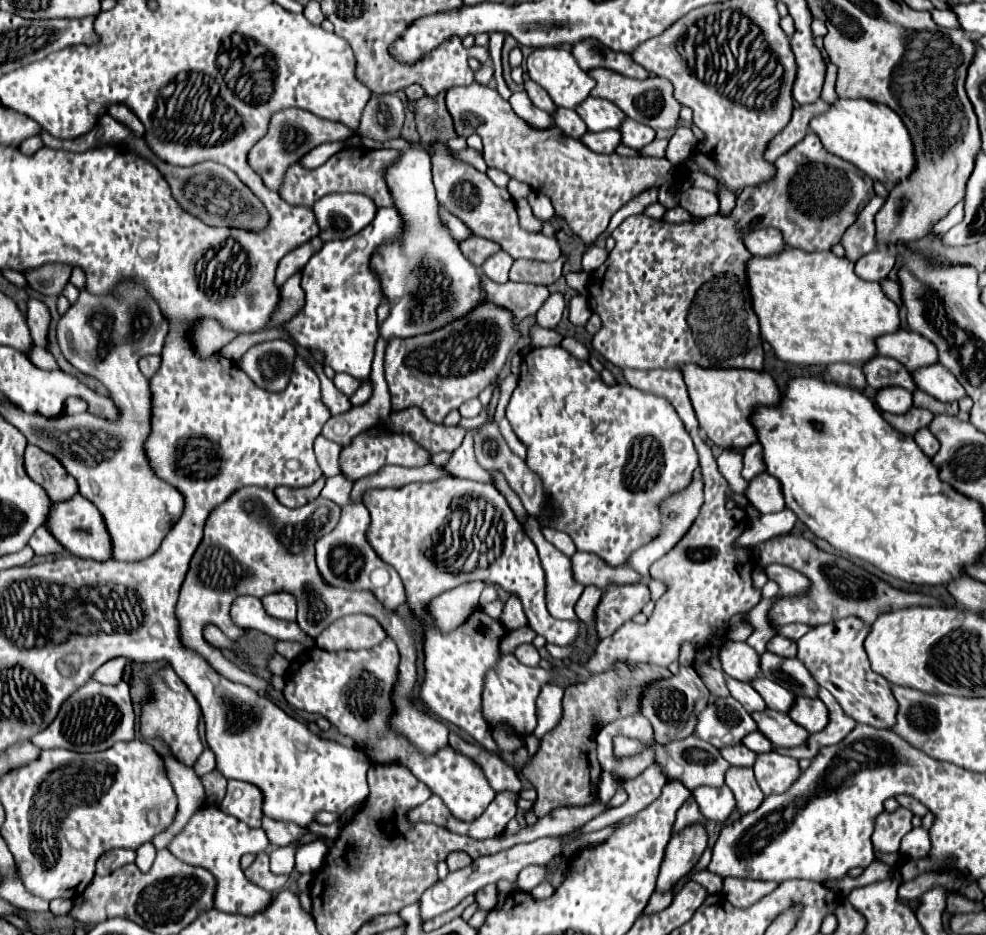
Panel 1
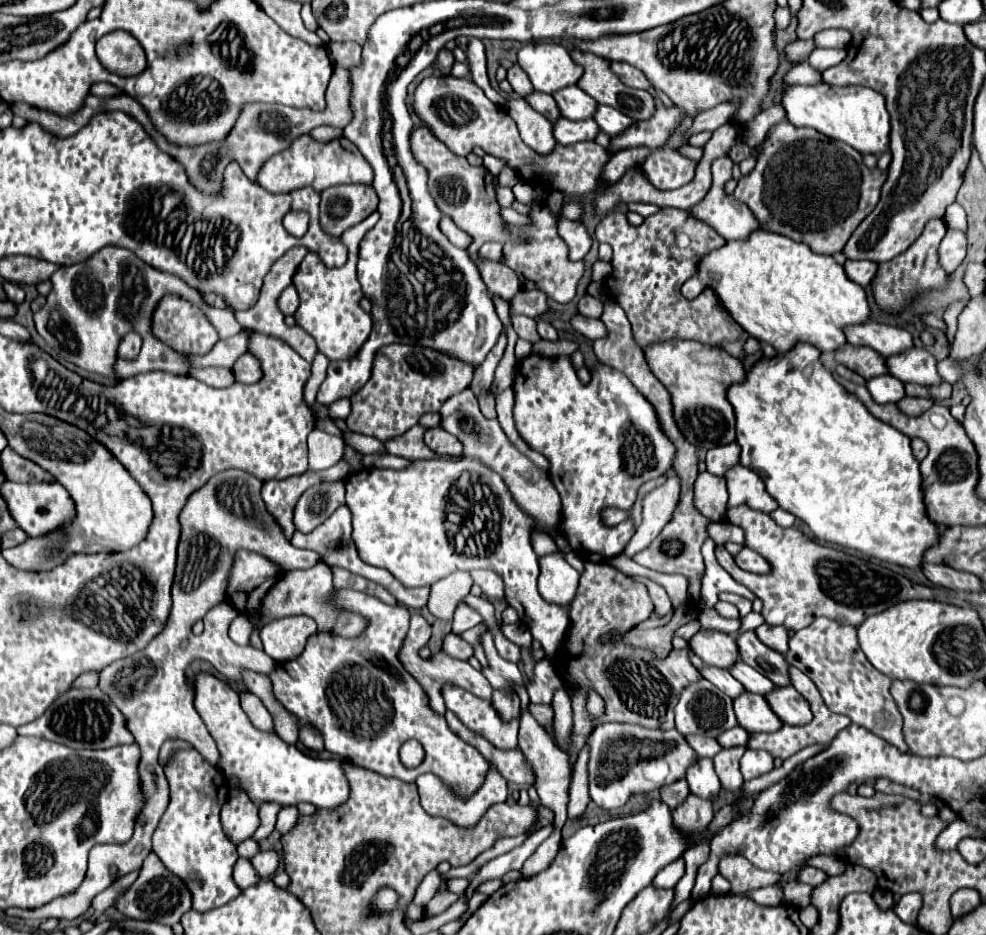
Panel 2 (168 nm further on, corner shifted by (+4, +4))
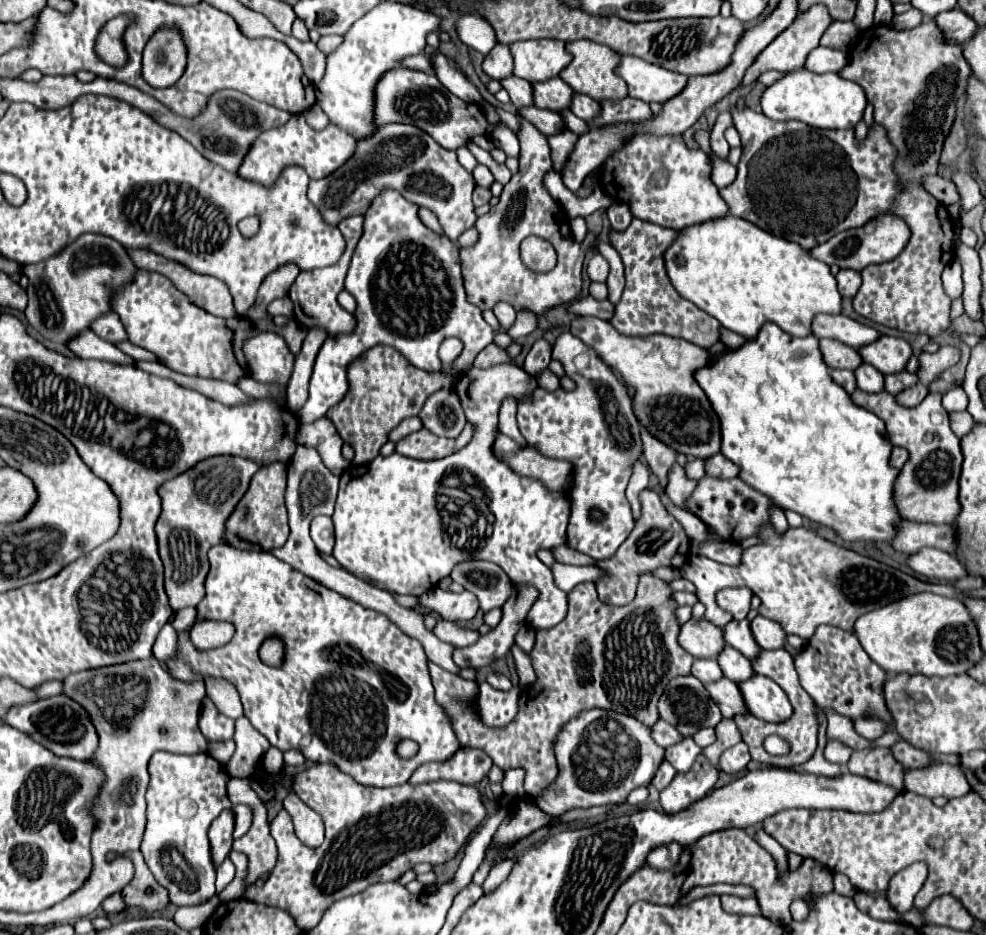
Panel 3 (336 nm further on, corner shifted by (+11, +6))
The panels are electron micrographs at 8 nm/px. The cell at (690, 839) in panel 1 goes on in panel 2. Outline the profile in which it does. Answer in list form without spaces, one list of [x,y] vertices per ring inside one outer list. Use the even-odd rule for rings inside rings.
[[[689,794],[683,804],[671,810],[671,814],[673,814],[673,822],[677,828],[697,834],[705,830],[705,826],[709,826],[709,822],[715,816],[713,800],[697,798],[695,794]]]

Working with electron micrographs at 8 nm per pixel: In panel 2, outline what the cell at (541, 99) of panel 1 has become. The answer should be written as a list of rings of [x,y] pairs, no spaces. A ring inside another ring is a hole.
[[[513,64],[511,68],[507,68],[507,80],[509,80],[511,88],[515,90],[515,94],[519,94],[519,96],[525,96],[533,90],[531,80],[527,78],[527,74],[521,70],[519,64]]]

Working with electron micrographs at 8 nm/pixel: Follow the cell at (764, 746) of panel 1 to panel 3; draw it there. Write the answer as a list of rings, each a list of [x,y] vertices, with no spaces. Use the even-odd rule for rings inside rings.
[[[702,728],[694,734],[694,742],[700,746],[700,748],[706,748],[714,742],[714,728]]]

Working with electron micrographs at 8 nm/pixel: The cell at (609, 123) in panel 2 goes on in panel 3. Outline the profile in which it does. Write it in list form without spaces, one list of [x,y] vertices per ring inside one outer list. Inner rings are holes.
[[[574,94],[574,100],[572,100],[570,110],[572,110],[578,118],[582,118],[584,122],[590,122],[590,120],[594,120],[594,116],[598,116],[600,104],[598,104],[596,100],[592,100],[590,96]]]

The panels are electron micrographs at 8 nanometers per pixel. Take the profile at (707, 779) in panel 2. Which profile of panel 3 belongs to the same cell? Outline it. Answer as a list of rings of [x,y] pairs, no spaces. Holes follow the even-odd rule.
[[[684,738],[680,744],[666,748],[666,760],[676,768],[676,772],[686,774],[686,772],[690,772],[692,764],[700,752],[702,750],[694,744],[692,738]]]

